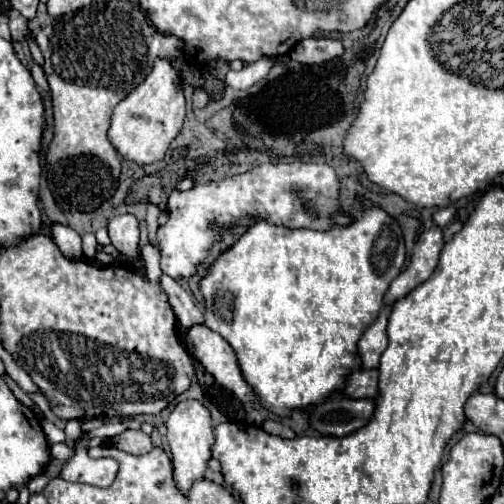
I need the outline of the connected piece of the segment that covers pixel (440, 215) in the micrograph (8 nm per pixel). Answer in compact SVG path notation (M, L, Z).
M444 207L444 209L438 209L434 215L432 215L432 221L438 225L438 227L446 227L452 219L452 215L456 213L454 207Z

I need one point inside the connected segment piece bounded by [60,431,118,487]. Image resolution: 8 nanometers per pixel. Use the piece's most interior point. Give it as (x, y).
(80, 468)

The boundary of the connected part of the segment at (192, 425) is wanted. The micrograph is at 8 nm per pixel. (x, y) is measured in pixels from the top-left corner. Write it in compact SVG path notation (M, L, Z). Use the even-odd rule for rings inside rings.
M196 399L182 401L172 409L166 427L168 427L168 443L170 443L170 449L172 449L172 465L174 465L176 485L180 489L190 489L194 479L204 477L204 471L208 467L210 445L214 443L210 411Z

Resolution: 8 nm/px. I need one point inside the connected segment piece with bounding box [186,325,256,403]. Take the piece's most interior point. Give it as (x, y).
(218, 358)

